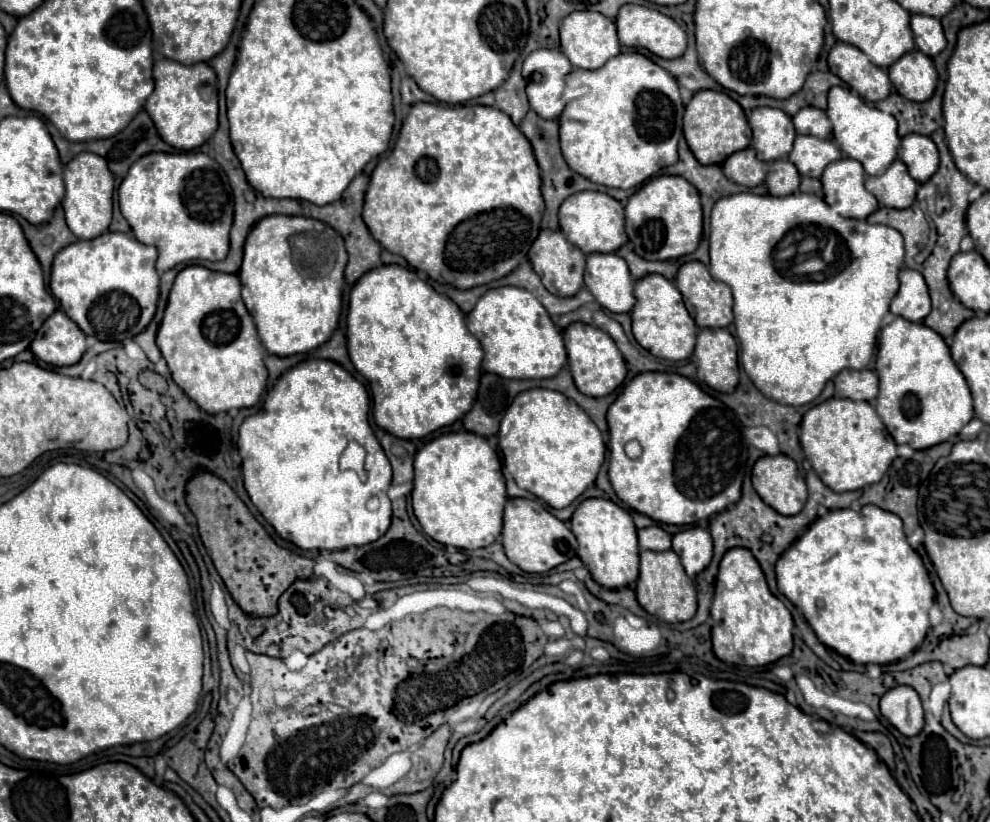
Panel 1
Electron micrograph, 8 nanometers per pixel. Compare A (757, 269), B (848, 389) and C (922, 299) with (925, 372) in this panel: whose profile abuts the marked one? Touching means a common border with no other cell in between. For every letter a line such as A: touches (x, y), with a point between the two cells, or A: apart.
A: touches (877, 338)
B: touches (877, 385)
C: touches (906, 319)

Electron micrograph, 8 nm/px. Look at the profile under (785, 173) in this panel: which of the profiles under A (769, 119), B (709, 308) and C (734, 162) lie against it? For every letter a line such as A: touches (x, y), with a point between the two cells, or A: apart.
A: touches (776, 159)
B: apart
C: touches (766, 172)

